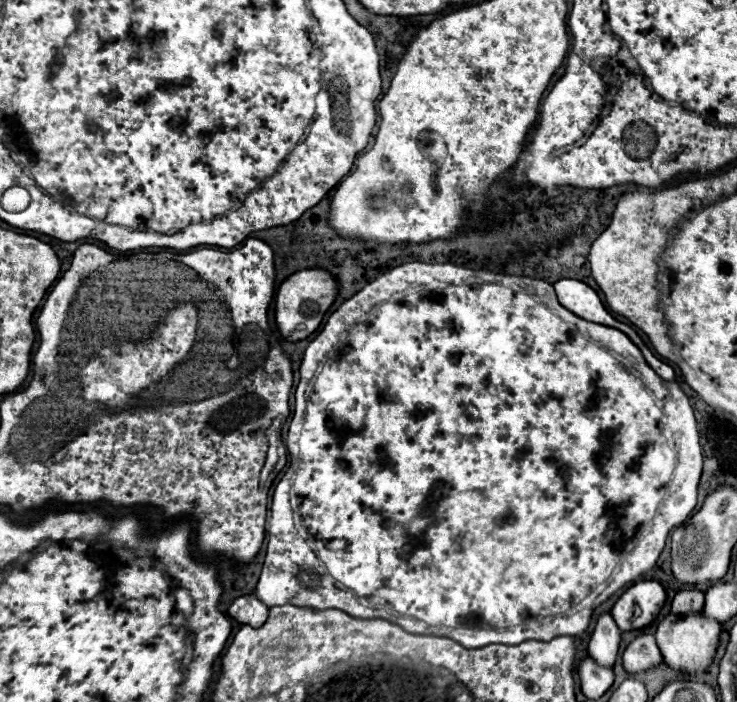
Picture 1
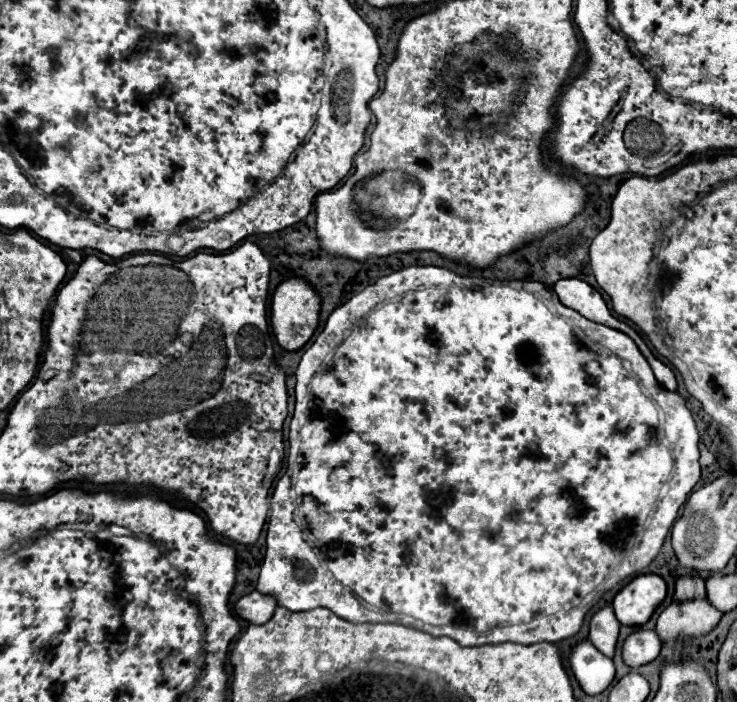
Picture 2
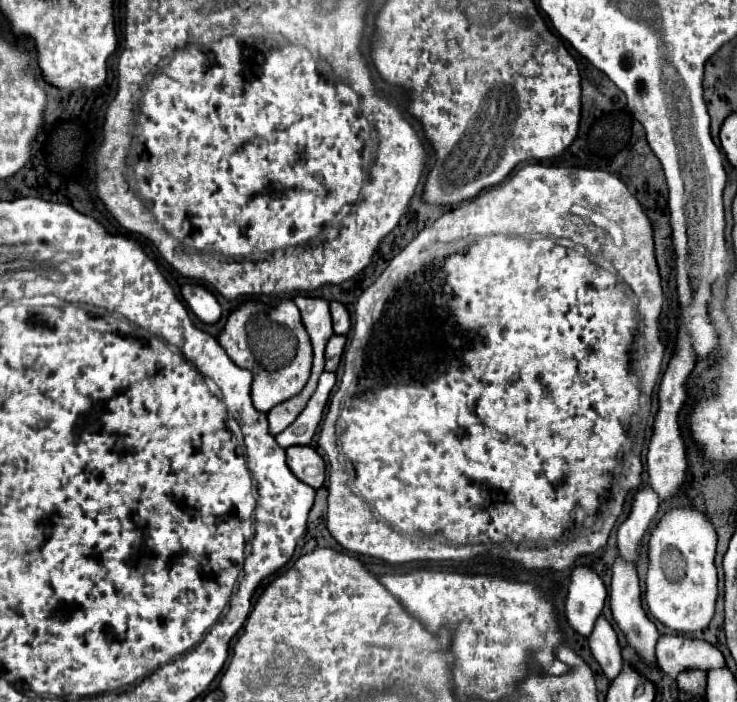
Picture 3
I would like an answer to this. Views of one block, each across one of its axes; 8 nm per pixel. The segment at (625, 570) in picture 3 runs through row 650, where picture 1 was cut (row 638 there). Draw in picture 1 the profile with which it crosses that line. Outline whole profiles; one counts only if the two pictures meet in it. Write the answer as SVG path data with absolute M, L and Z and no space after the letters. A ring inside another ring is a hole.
M644 634L632 640L622 654L622 664L624 664L624 670L630 674L644 672L662 664L662 654L654 642L654 636Z

